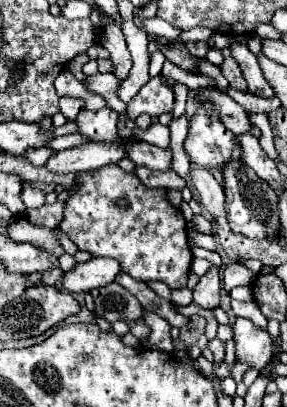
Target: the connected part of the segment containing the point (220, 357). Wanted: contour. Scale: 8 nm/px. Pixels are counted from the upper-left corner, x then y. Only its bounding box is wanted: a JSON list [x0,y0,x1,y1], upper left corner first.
[208,337,225,362]

